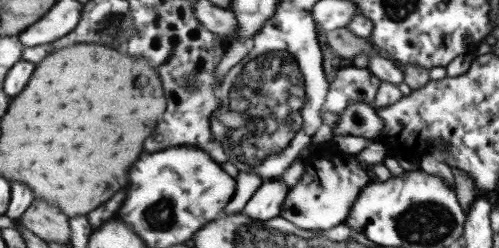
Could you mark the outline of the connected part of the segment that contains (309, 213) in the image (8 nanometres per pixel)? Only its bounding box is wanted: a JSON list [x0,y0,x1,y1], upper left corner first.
[282,141,375,230]

